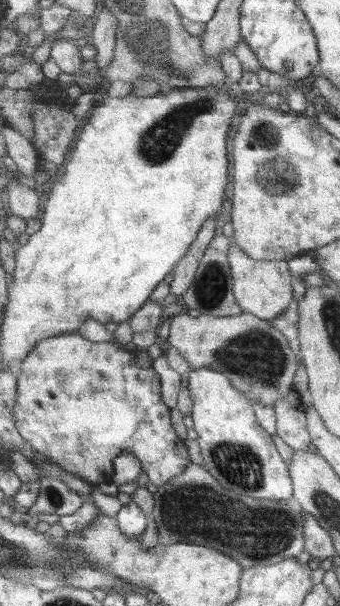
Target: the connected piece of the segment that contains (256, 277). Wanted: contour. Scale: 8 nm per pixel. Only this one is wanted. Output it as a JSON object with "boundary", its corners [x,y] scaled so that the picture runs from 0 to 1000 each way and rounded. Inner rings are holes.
{"boundary":[[[682,391],[668,411],[668,429],[676,442],[679,479],[694,503],[718,517],[738,517],[747,523],[776,530],[794,530],[818,523],[862,495],[853,475],[859,455],[844,444],[838,431],[735,427],[694,403]]]}

